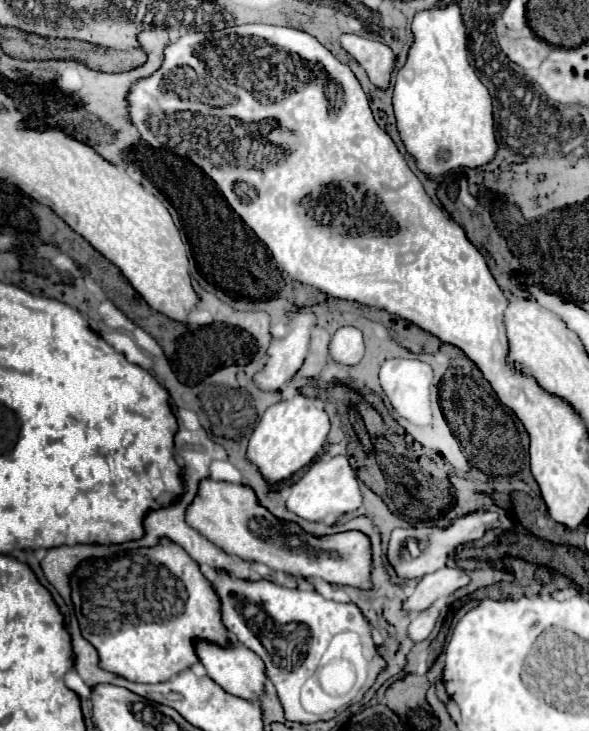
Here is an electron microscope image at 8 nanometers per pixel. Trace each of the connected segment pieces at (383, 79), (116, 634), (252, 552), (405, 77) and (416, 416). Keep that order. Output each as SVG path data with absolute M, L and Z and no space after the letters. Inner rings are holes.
M355 34L341 36L341 46L363 66L369 80L379 90L389 88L391 72L395 68L395 54L391 52L389 46L375 42L375 40L355 36Z
M167 538L155 548L139 548L123 558L111 558L107 566L103 566L101 560L83 562L71 576L71 586L81 634L97 648L99 666L125 680L143 684L167 682L193 664L199 664L195 652L199 640L207 640L221 648L233 644L233 638L219 616L219 596L215 596L215 588L211 588L211 582L205 578L199 564Z
M203 480L199 484L195 502L187 508L187 522L223 552L239 556L245 562L249 560L265 564L273 572L285 572L291 578L323 578L329 584L351 586L359 590L373 588L373 550L365 532L349 530L325 538L313 538L297 524L283 522L263 508L255 492L251 492L247 486Z
M453 2L441 10L423 10L415 14L411 26L415 42L393 86L393 112L405 150L429 180L457 168L483 168L495 160L499 148L493 98L467 60L459 6Z
M391 358L381 366L379 382L381 382L381 388L383 388L389 404L393 406L393 410L399 416L403 416L405 420L409 420L411 424L417 424L417 426L425 426L431 422L429 392L431 392L431 382L433 382L433 370L429 364L425 364L421 360Z

